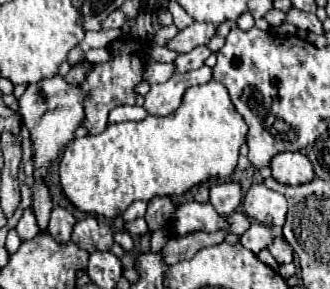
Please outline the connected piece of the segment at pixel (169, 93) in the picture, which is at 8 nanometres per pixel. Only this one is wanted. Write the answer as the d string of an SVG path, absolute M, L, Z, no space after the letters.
M207 65L189 71L189 73L173 73L167 83L151 85L149 93L145 95L145 109L151 115L169 115L173 113L185 95L185 91L193 85L203 85L211 79L211 69Z

